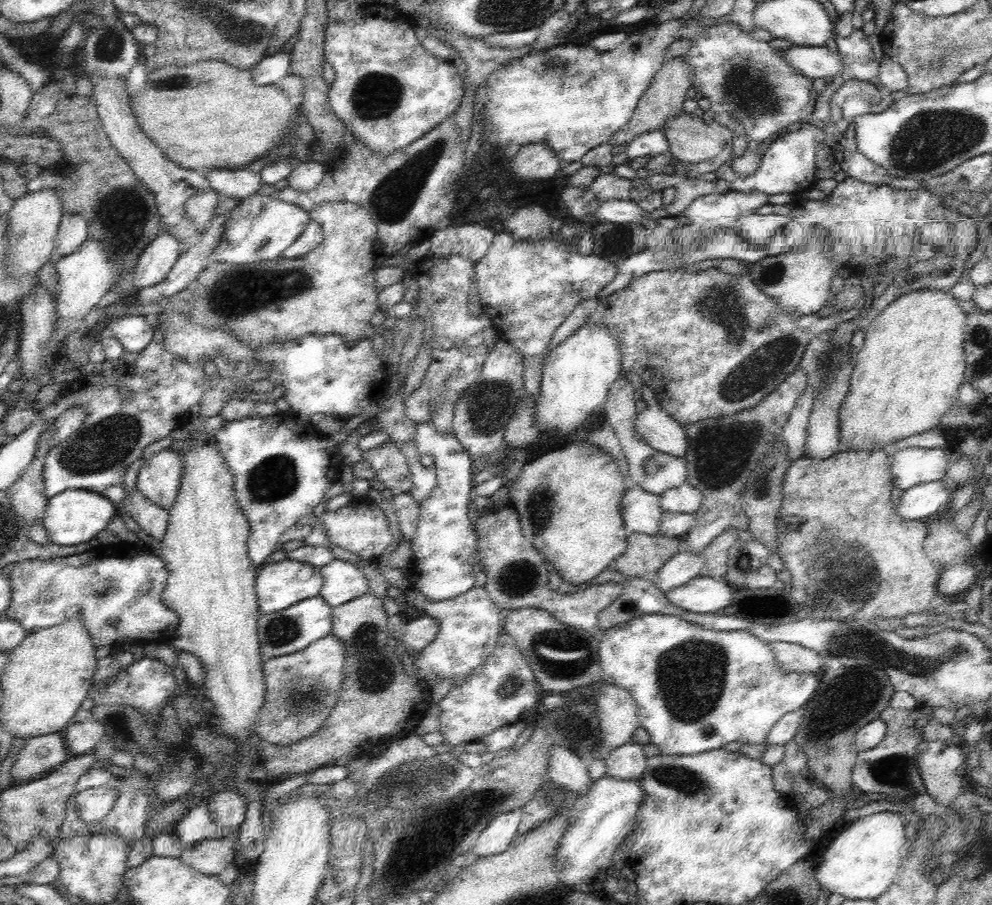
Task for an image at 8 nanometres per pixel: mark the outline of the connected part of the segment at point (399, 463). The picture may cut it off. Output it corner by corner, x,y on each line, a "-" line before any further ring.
392,441
384,442
372,450
362,450
361,458
372,465
375,480
382,482
394,495
402,495
412,490
411,472
406,455

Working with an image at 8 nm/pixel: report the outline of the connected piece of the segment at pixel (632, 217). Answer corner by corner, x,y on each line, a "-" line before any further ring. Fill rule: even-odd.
606,200
601,202
598,208
593,212
598,220
612,223
629,223
634,222
641,224
646,220
646,212
640,205
633,201
628,200

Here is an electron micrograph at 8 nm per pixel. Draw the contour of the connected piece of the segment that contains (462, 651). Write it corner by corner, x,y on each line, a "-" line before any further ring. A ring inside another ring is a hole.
409,587
404,591
402,600
425,610
428,616
439,620
438,634
434,641
419,653
414,653
415,666
424,679
439,677
456,682
465,680
474,668
484,664
484,660
496,647
498,636
504,631
501,608
484,587
474,587
456,598
438,602
426,599
418,589

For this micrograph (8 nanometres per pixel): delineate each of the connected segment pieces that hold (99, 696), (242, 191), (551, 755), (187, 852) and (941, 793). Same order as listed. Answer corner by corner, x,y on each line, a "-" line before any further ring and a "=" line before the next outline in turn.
144,657
132,663
128,668
121,668
114,680
109,680
104,688
93,686
89,690
89,698
94,700
96,706
100,704
125,704
137,708
143,713
154,712
162,702
174,696
177,687
176,678
172,673
174,669
161,660
=
249,166
240,169
214,169
209,171
210,186
218,194
228,197
246,198
265,184
260,172
253,172
=
551,744
548,752
548,770
546,778
558,786
571,790
576,797
586,794
593,781
588,774
588,761
575,754
574,751
=
216,835
192,846
184,848
180,861
194,871
211,876
223,872
231,863
235,863
237,840
234,836
=
939,739
918,744
918,769
926,790
940,804
955,807
960,793
960,770
966,766
964,745
948,745

